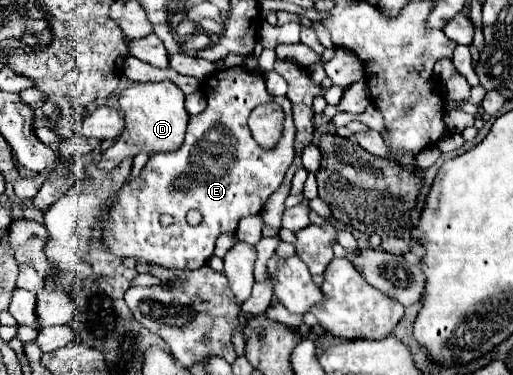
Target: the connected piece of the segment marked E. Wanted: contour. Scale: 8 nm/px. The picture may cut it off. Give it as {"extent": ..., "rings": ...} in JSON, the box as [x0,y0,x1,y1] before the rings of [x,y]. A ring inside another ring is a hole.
{"extent":[105,66,295,270],"rings":[[[241,66],[213,72],[203,82],[203,94],[207,96],[207,108],[201,114],[189,118],[187,136],[185,136],[183,146],[175,152],[151,156],[145,168],[141,170],[139,178],[133,184],[123,186],[123,190],[119,192],[109,224],[105,228],[105,244],[115,256],[147,260],[163,268],[199,270],[213,256],[217,236],[223,232],[235,232],[241,218],[259,214],[267,198],[281,186],[283,176],[295,158],[295,152],[293,152],[295,124],[293,124],[293,114],[291,114],[291,102],[287,98],[271,96],[265,88],[265,78],[261,72],[245,70]],[[263,102],[277,102],[285,112],[283,138],[273,150],[263,150],[253,140],[247,128],[247,118],[251,110]],[[189,210],[197,210],[201,214],[201,224],[197,226],[187,224]],[[163,214],[169,214],[173,218],[169,226],[161,224]]]}

